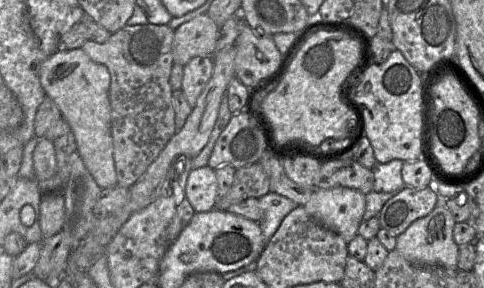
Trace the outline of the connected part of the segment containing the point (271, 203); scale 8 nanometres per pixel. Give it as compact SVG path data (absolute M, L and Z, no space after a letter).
M271 191L258 200L263 211L263 219L259 225L266 245L278 230L283 219L299 205Z

